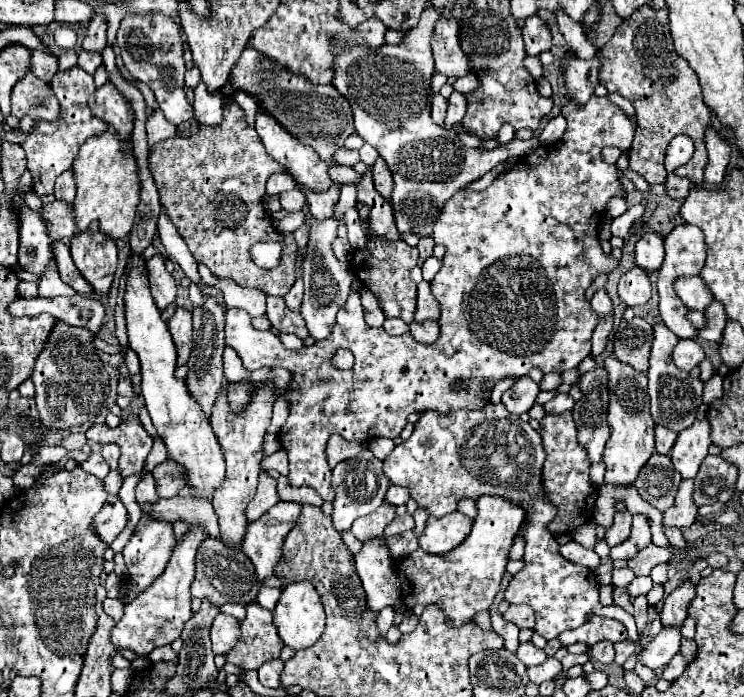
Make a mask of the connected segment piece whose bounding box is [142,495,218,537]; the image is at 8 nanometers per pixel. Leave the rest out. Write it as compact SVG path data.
M170 497L158 499L154 503L142 505L142 515L152 515L154 519L162 521L186 521L186 523L206 523L206 529L212 537L218 535L218 517L214 515L212 503L198 503L190 497Z

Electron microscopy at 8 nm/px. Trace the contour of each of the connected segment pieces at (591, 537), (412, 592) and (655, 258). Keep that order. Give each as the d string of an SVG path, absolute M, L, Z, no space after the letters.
M584 523L574 531L574 541L580 541L580 545L586 545L588 549L594 549L596 545L596 525L594 523Z
M490 495L478 499L476 507L478 515L474 519L472 531L456 549L444 555L430 555L418 549L394 563L394 571L402 583L402 601L416 617L420 617L428 605L438 605L446 617L450 617L452 625L460 627L474 621L478 611L490 609L506 571L510 547L514 537L520 533L526 511L506 499Z
M646 231L636 241L636 265L650 273L650 271L660 269L662 261L664 261L664 241L662 241L662 237L658 233Z

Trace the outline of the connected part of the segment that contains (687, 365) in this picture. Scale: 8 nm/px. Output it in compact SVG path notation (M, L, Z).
M680 339L674 347L674 365L682 371L692 371L700 361L704 361L702 347L692 339Z

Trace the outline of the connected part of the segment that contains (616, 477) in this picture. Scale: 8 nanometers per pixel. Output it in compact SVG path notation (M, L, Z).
M606 357L604 367L610 373L608 421L612 427L612 435L604 449L604 463L606 463L604 483L612 485L612 487L630 487L630 485L634 485L640 469L646 465L646 461L654 453L654 427L656 425L650 417L648 379L644 373L632 371L626 363L620 363L614 357Z

